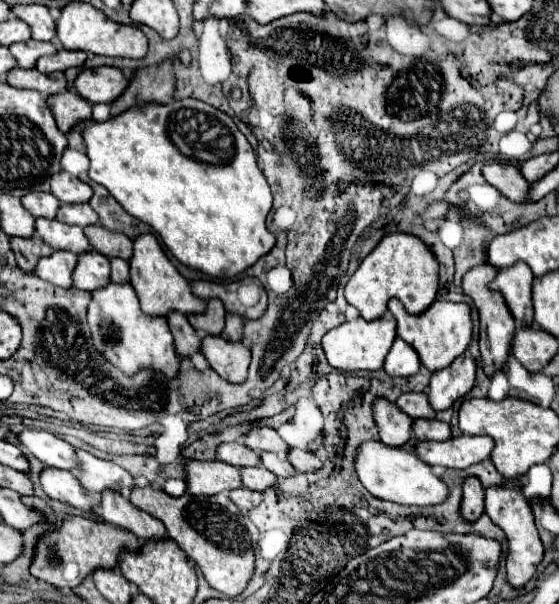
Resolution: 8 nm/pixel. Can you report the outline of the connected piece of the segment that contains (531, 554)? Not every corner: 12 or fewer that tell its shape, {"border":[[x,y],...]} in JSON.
{"border":[[486,488],[486,514],[508,538],[508,582],[522,588],[542,542],[522,488]]}

